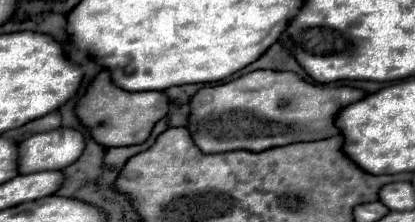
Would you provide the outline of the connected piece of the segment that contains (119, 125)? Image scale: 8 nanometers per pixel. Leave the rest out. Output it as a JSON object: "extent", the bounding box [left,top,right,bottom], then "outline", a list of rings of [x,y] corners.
{"extent":[74,70,168,148],"outline":[[[102,70],[94,76],[86,88],[86,94],[78,100],[74,112],[78,120],[90,130],[94,142],[102,144],[104,148],[142,144],[148,138],[152,126],[166,116],[168,98],[162,92],[126,92],[118,86],[112,86],[108,74],[108,70]]]}

